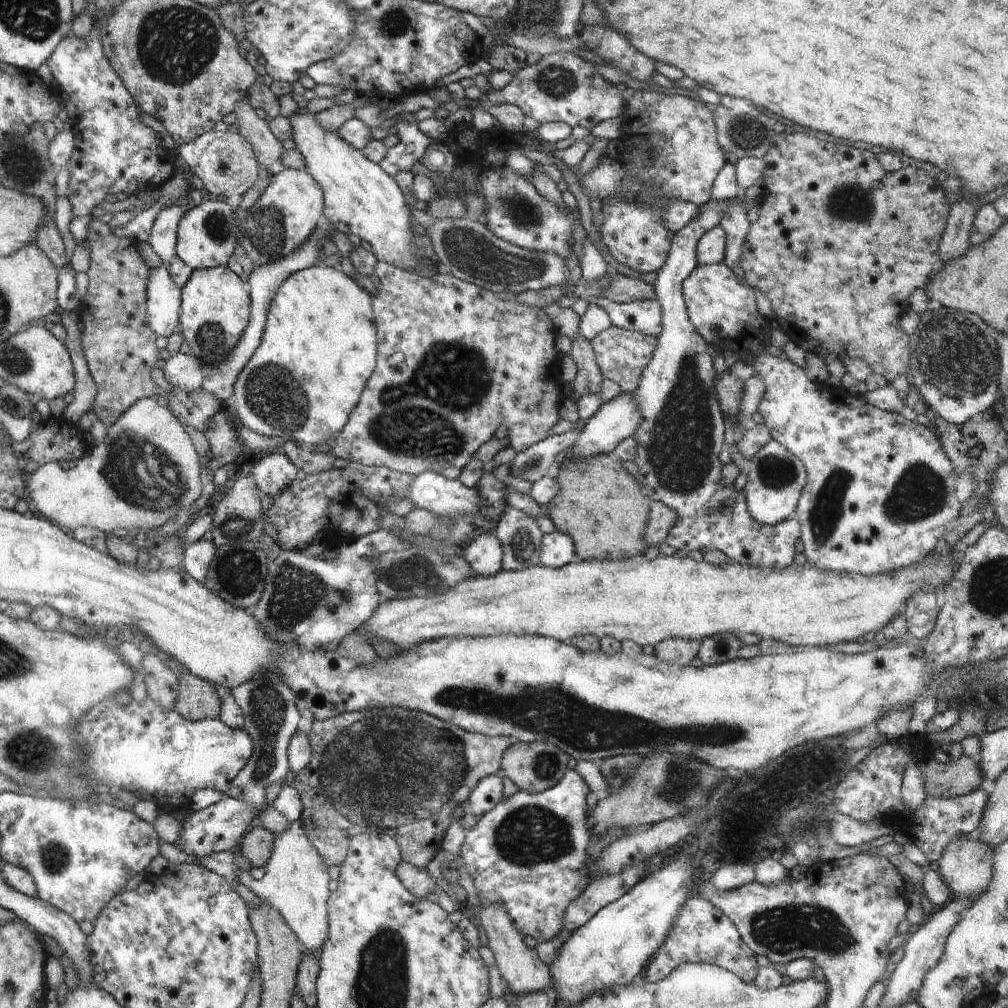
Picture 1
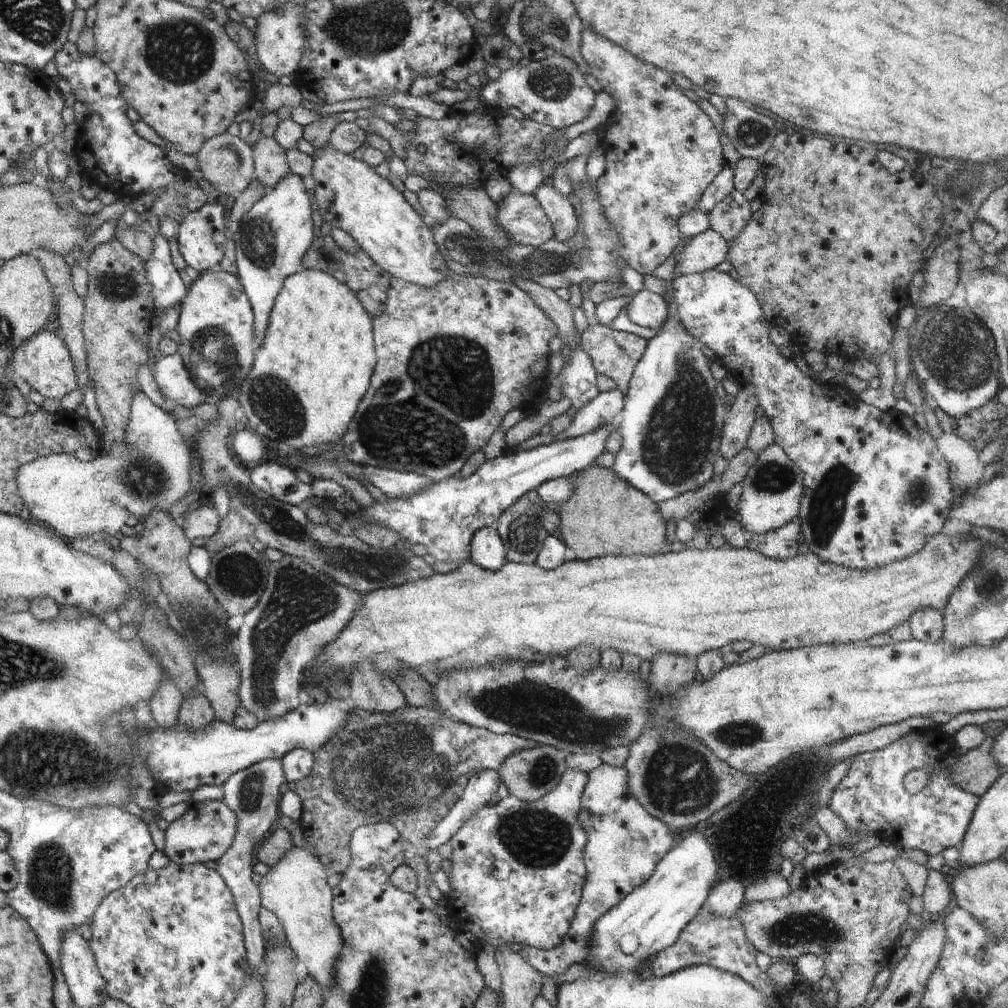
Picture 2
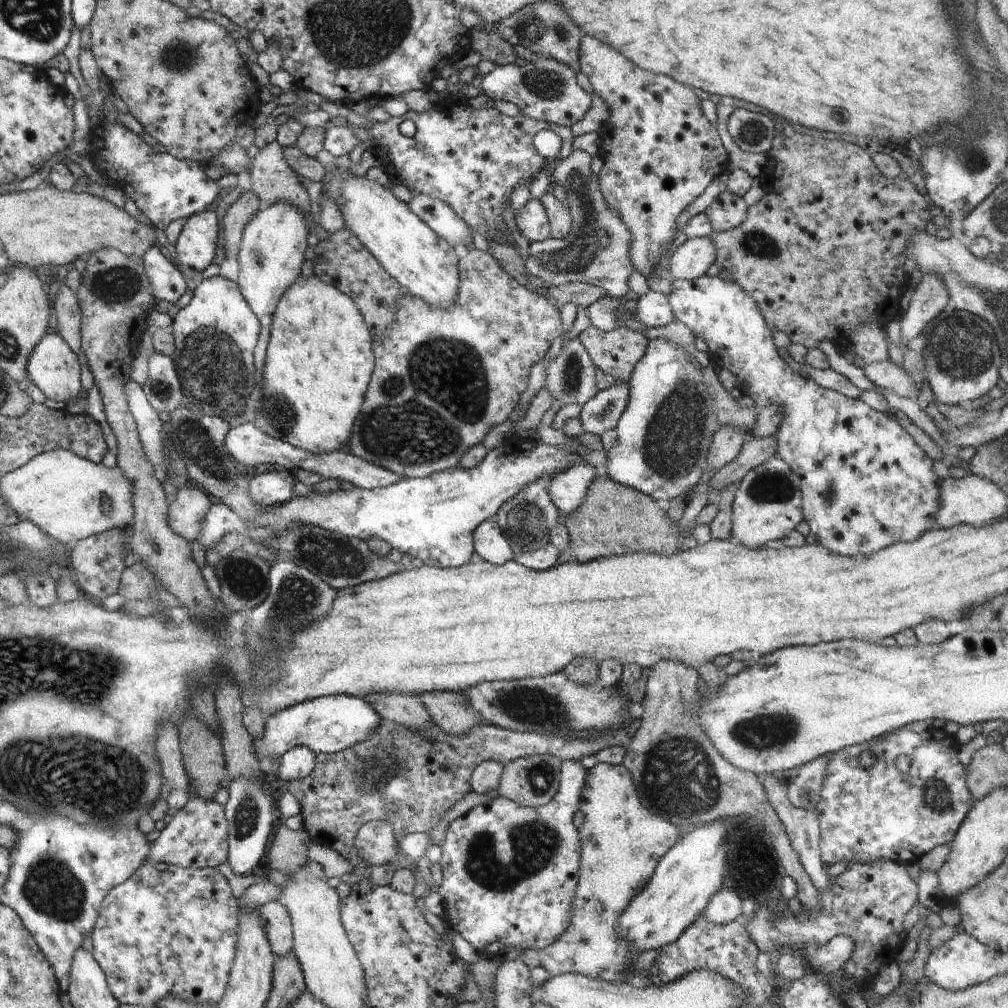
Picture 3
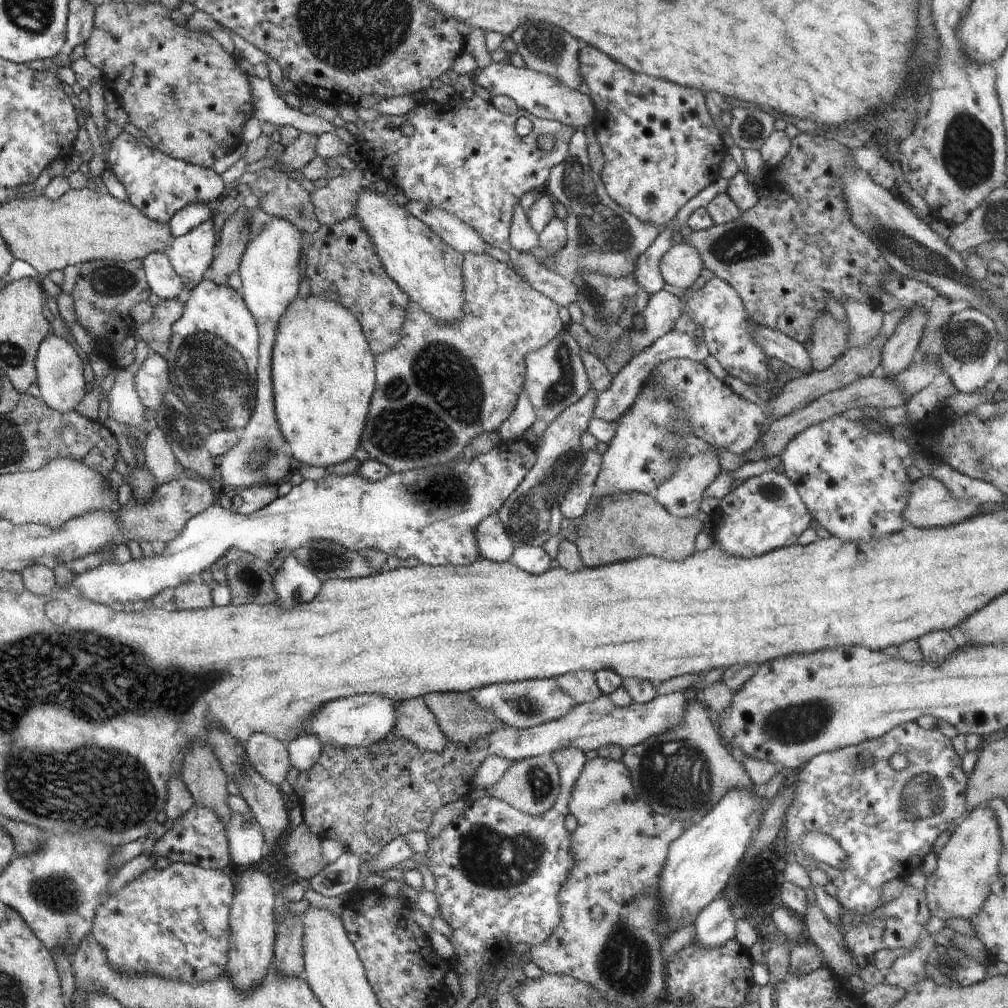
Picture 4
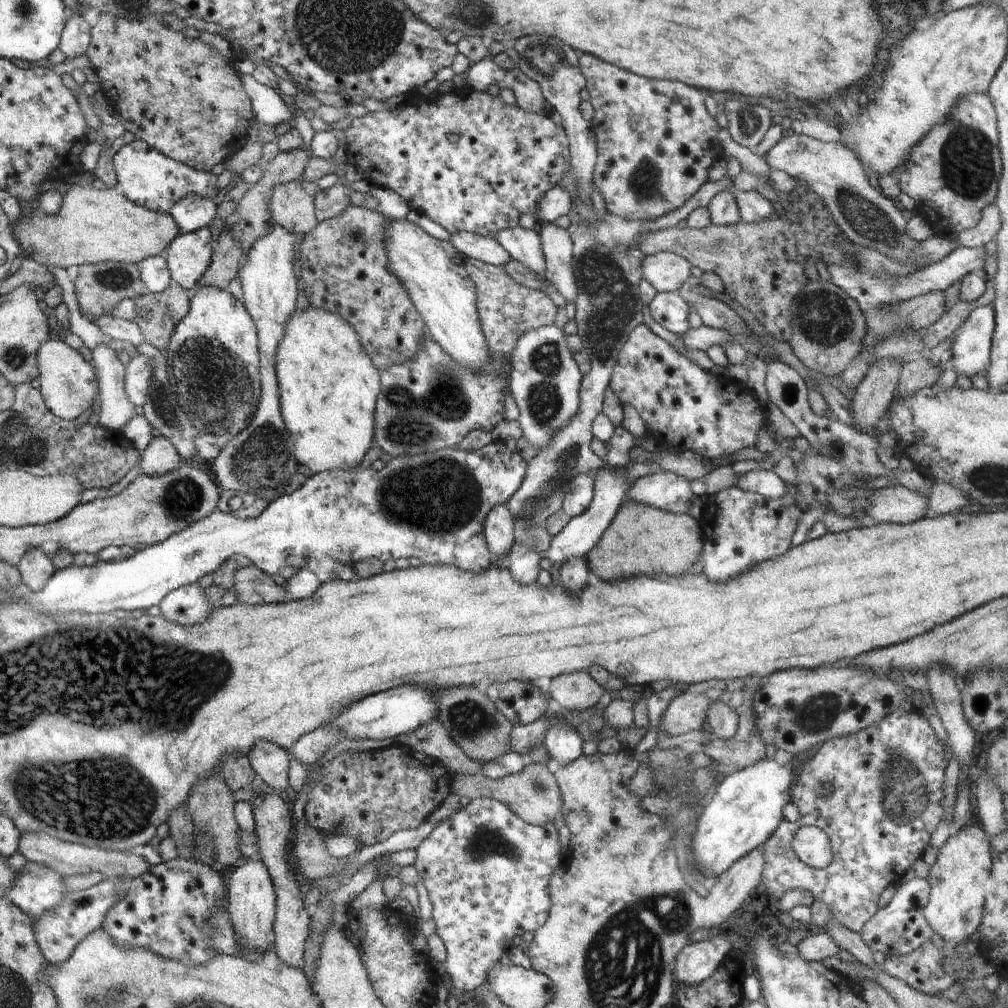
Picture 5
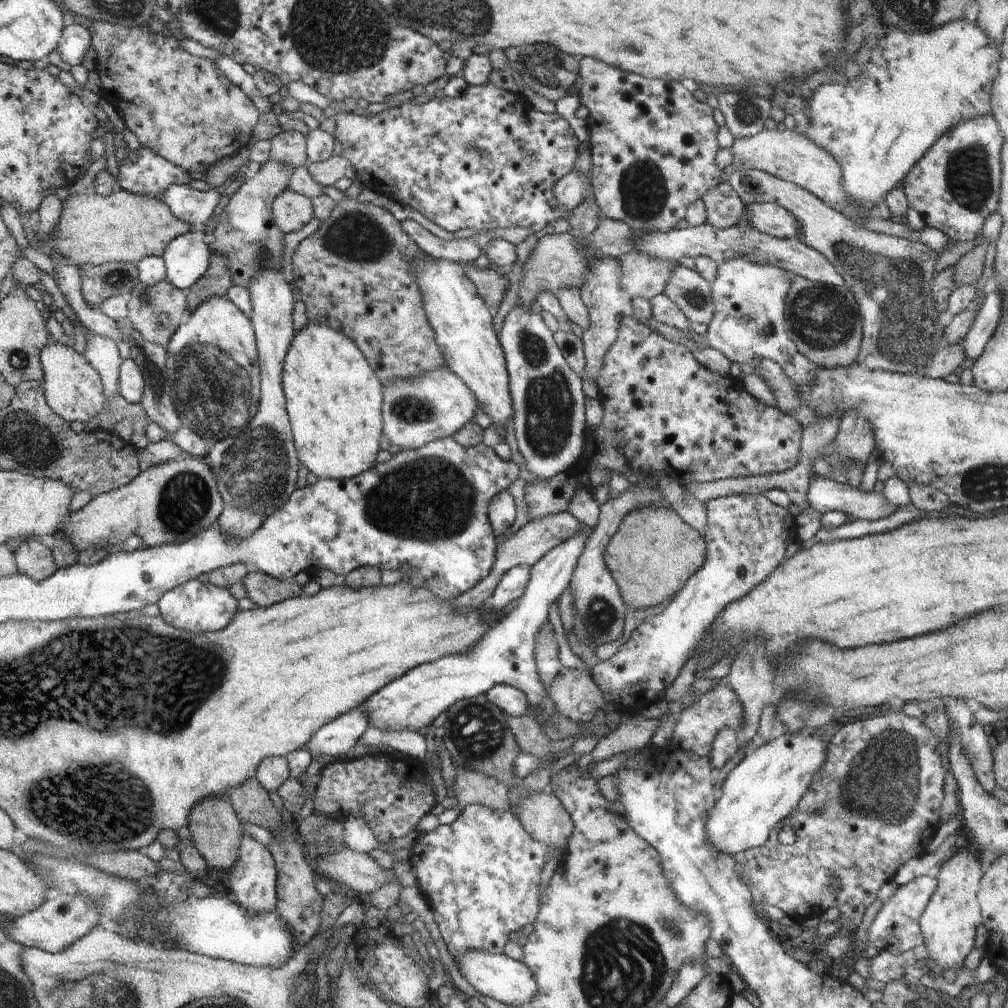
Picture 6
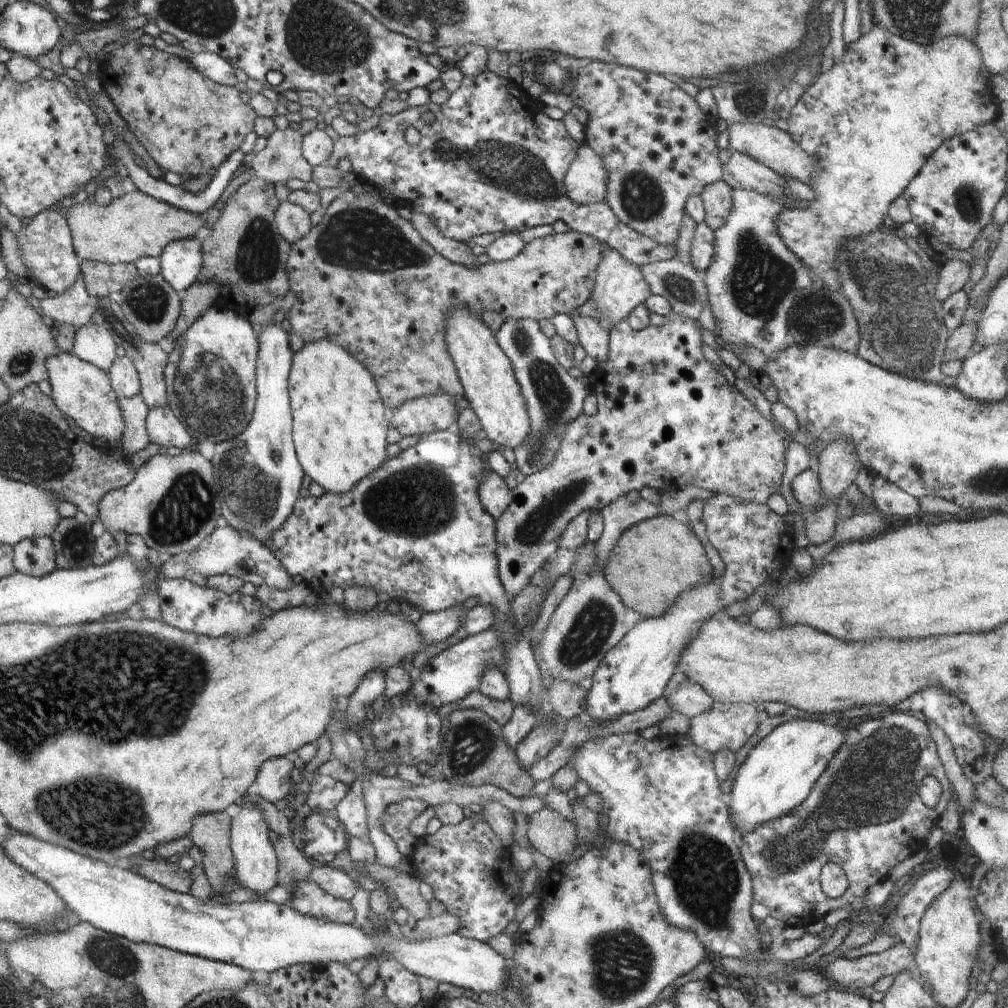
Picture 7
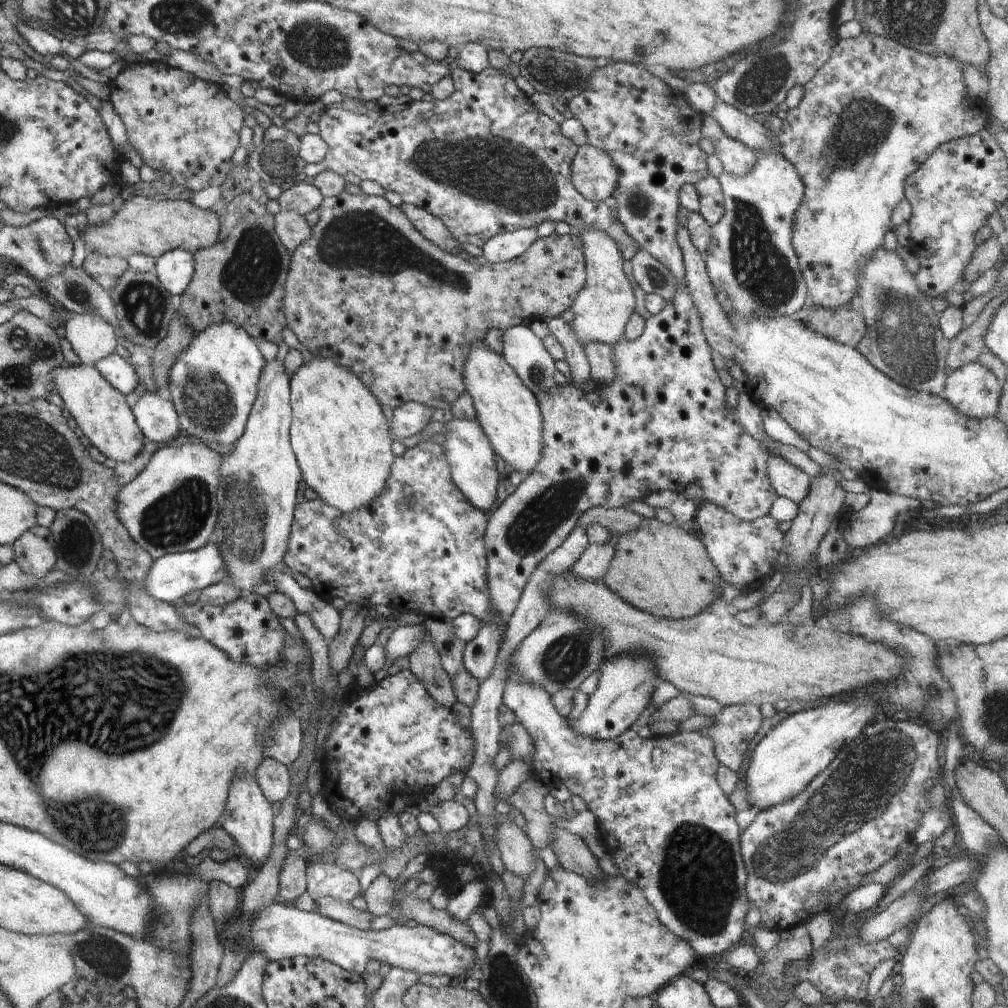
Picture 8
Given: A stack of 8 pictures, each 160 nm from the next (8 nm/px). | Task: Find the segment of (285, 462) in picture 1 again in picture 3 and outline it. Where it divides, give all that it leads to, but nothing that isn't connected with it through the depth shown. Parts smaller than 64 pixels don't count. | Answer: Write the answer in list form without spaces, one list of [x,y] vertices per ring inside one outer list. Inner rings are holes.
[[[268,470],[249,478],[249,495],[255,503],[266,505],[283,505],[294,497],[292,486],[296,480],[290,471]]]

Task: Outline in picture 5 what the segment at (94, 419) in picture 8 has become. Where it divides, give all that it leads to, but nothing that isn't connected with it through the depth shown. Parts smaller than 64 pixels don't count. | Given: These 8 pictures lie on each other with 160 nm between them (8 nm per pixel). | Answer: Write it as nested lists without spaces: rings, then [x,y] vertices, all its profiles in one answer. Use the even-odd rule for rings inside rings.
[[[57,338],[44,343],[40,349],[40,392],[46,405],[57,417],[67,421],[84,420],[90,413],[92,400],[96,396],[96,375],[92,372],[89,362],[86,362],[80,352],[70,348],[66,342]]]

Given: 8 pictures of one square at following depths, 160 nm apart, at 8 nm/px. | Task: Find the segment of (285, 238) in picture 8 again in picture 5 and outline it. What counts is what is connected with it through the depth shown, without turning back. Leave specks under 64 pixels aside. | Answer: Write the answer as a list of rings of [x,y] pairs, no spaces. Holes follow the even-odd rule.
[[[300,181],[275,184],[271,190],[271,215],[275,224],[282,225],[301,237],[316,228],[315,202]]]

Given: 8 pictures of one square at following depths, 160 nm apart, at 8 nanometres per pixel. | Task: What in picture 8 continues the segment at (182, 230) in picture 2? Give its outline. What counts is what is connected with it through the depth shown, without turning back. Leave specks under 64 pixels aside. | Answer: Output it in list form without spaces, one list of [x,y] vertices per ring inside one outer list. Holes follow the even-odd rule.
[[[172,249],[156,259],[154,269],[162,286],[170,294],[181,296],[194,278],[192,254],[184,249]]]

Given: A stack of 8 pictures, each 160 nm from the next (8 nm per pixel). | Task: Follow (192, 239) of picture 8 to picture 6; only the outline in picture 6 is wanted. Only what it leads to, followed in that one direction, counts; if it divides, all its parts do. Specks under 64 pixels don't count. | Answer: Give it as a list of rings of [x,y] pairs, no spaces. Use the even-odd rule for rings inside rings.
[[[115,187],[110,194],[105,195],[88,190],[70,195],[65,200],[60,225],[55,230],[56,236],[52,238],[51,250],[56,256],[61,254],[67,262],[79,267],[86,263],[138,263],[147,256],[162,257],[172,241],[192,229],[191,225],[177,218],[163,200],[135,195],[120,187]]]

